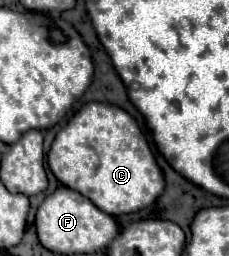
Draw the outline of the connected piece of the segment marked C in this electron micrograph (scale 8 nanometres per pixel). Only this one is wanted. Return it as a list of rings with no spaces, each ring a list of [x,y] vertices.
[[[90,102],[56,134],[48,166],[68,188],[90,198],[102,212],[120,216],[150,206],[164,188],[164,176],[138,122],[120,106]]]

